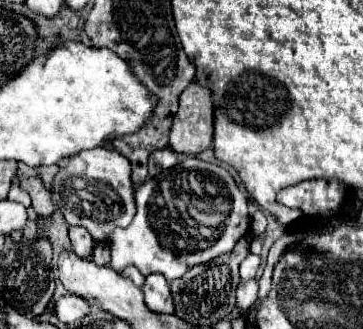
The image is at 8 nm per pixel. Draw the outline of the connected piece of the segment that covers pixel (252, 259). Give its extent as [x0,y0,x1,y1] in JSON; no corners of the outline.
[239,253,259,281]

